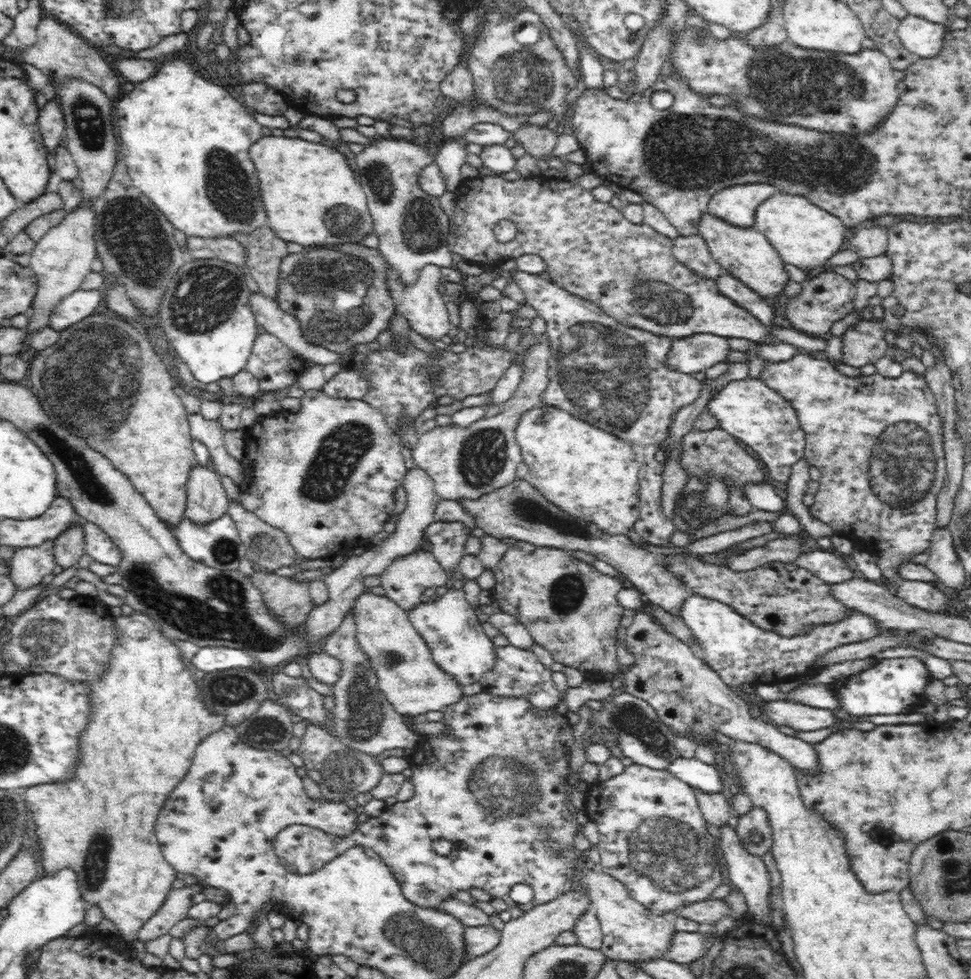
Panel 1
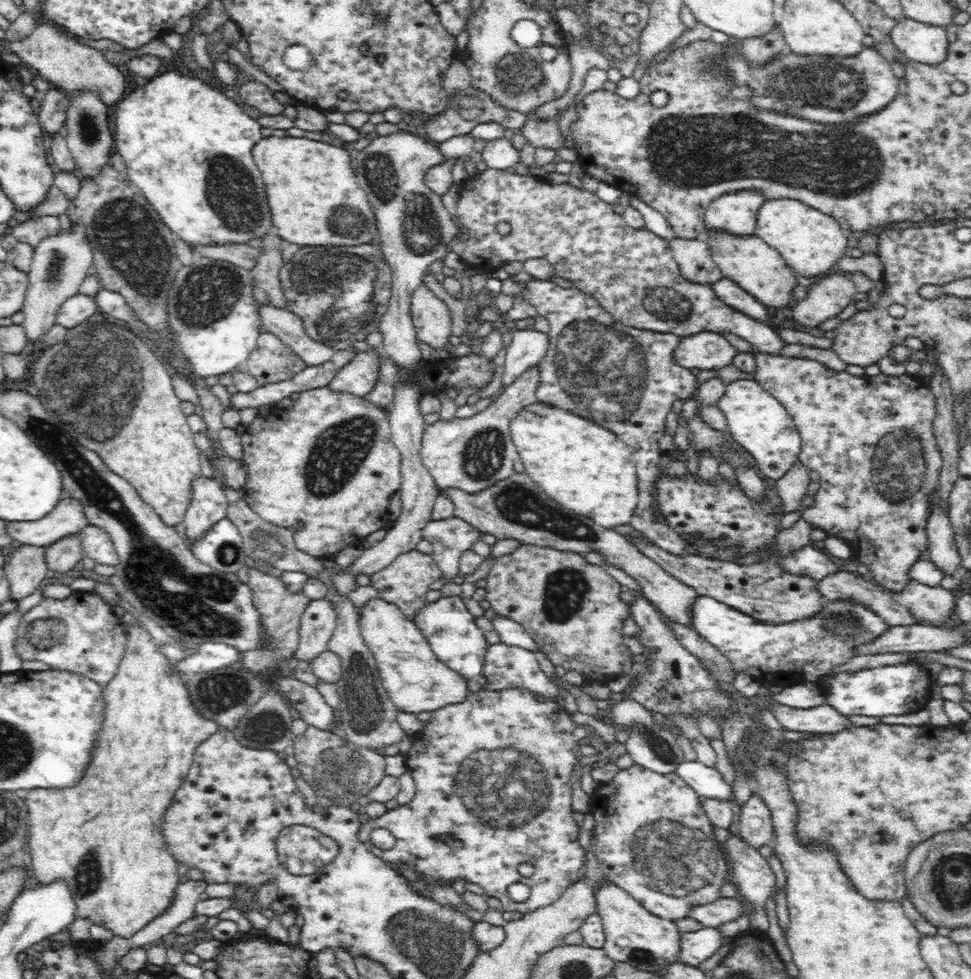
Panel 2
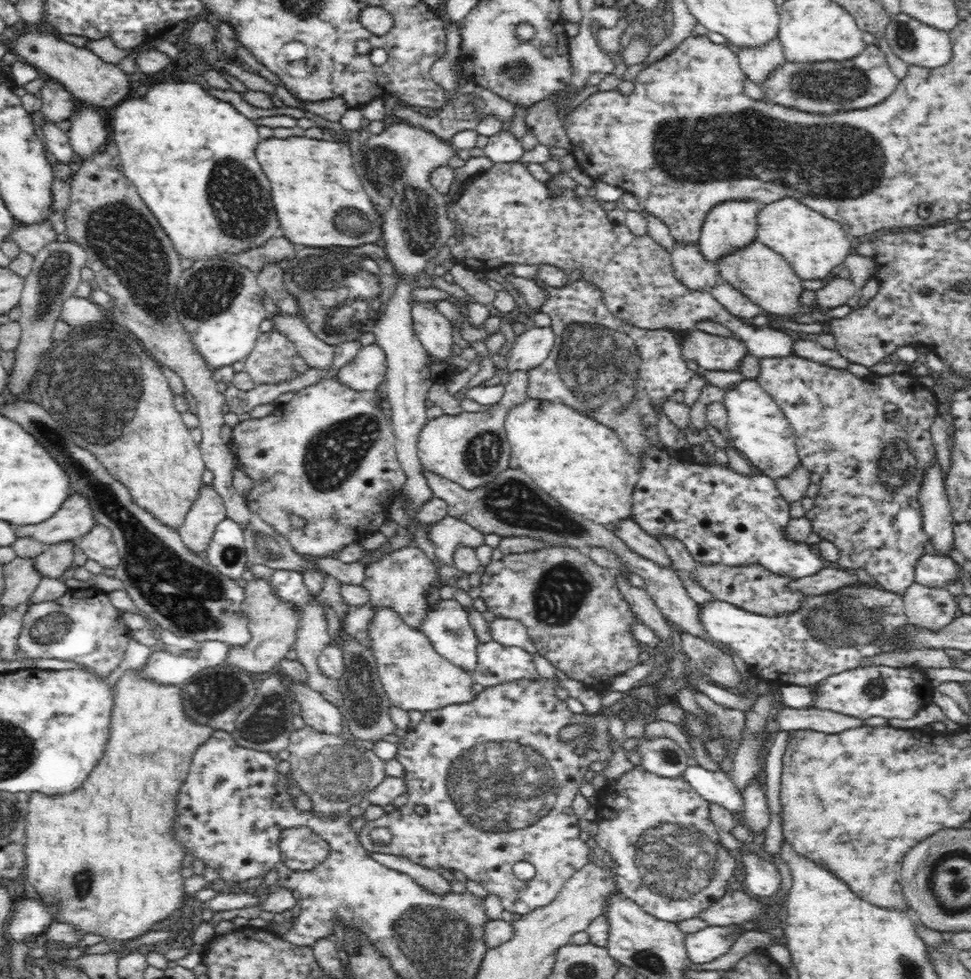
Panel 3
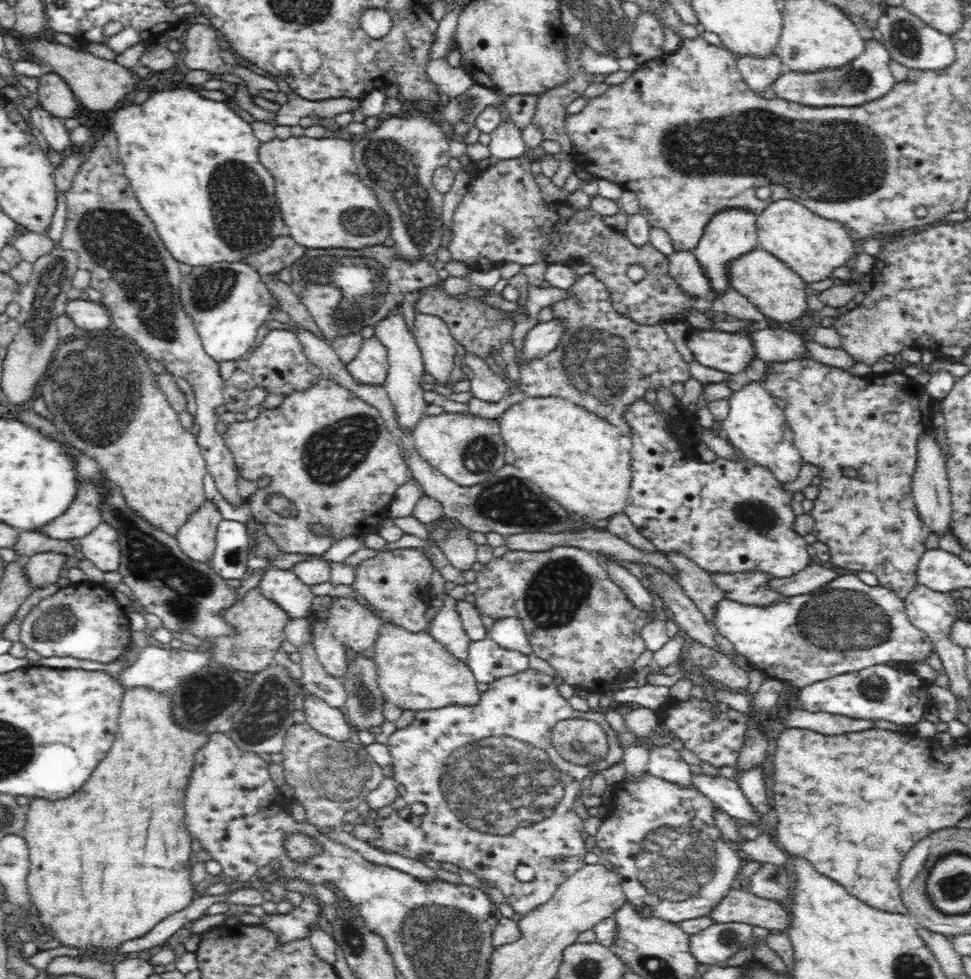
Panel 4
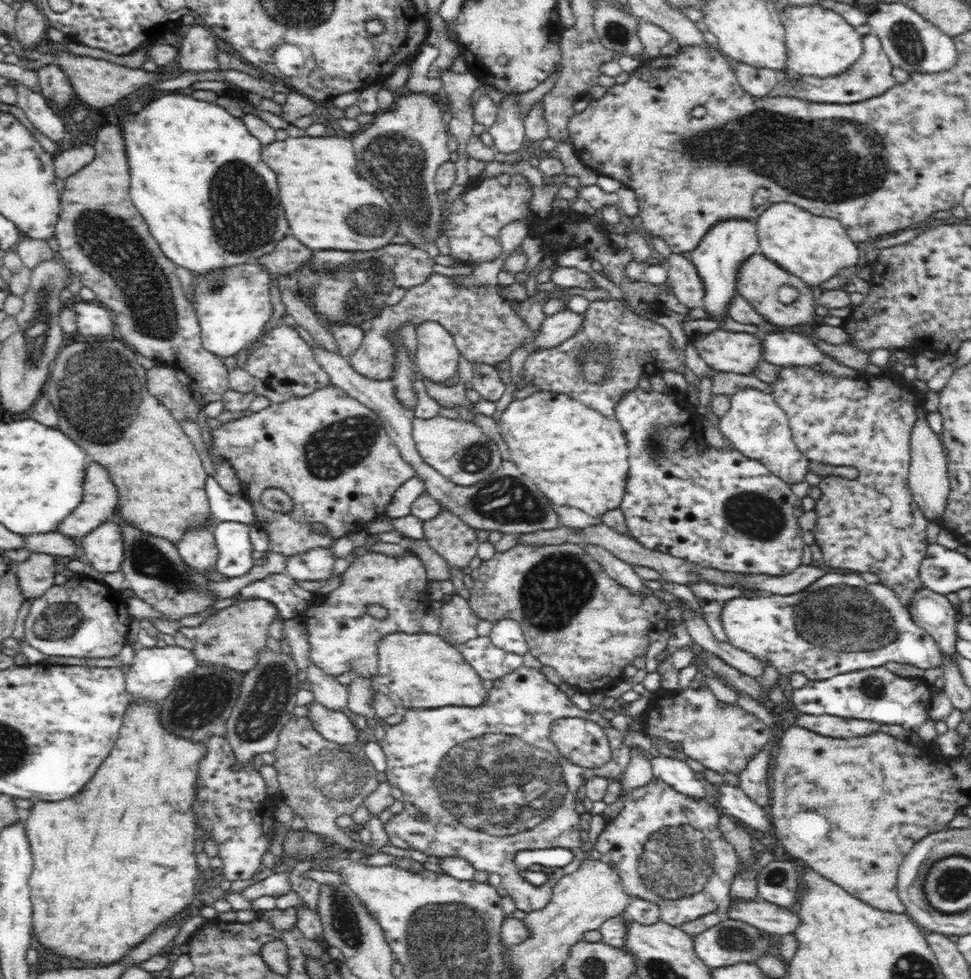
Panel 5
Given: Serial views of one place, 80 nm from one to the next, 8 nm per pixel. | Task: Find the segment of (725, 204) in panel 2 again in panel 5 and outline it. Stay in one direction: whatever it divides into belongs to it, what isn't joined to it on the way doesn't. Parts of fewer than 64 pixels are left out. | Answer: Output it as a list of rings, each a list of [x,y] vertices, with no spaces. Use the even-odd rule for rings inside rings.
[[[749,219],[719,220],[700,241],[700,244],[688,255],[694,263],[702,284],[704,285],[703,310],[709,314],[711,322],[723,322],[729,316],[729,304],[737,292],[739,267],[750,255],[760,253],[758,245],[757,226]]]

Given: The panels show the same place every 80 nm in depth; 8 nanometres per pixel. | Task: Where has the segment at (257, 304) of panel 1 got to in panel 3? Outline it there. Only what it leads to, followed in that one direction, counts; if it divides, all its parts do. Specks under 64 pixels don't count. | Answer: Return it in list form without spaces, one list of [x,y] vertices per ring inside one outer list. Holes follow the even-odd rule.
[[[284,313],[284,316],[273,319],[274,329],[285,334],[294,343],[299,355],[312,369],[331,369],[334,345],[320,340],[300,318]]]

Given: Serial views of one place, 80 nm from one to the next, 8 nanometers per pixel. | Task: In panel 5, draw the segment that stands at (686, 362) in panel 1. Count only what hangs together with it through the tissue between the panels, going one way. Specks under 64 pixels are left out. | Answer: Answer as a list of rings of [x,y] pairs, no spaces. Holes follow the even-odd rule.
[[[725,328],[691,339],[700,359],[711,369],[752,375],[763,359],[762,332],[732,332]]]

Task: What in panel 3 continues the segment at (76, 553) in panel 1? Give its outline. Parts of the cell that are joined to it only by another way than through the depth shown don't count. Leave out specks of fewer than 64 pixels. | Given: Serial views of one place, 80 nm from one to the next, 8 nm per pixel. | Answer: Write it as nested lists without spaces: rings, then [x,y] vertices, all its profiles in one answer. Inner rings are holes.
[[[66,541],[50,545],[46,552],[34,558],[34,567],[40,573],[40,578],[58,580],[70,568],[74,563],[73,543],[73,541]]]

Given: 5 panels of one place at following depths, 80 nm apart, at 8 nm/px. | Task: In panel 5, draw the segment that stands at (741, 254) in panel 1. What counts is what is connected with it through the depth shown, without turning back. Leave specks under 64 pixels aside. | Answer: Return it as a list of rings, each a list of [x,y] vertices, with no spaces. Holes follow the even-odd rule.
[[[756,253],[750,255],[739,267],[739,275],[737,280],[737,292],[753,305],[756,312],[764,319],[764,327],[772,329],[785,330],[790,327],[800,327],[802,325],[815,326],[818,320],[816,307],[818,298],[814,295],[814,291],[810,285],[807,285],[801,278],[790,274],[788,271],[779,267],[773,260],[766,258],[765,255]],[[782,284],[790,284],[794,288],[798,288],[800,298],[788,306],[784,306],[782,302],[778,302],[778,288]]]

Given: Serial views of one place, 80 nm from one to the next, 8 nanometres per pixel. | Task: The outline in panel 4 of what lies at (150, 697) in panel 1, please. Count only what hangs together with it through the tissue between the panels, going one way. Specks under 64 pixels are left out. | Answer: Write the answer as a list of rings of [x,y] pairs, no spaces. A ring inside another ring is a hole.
[[[150,687],[126,688],[123,692],[122,704],[119,714],[118,734],[116,740],[108,752],[108,756],[98,764],[90,780],[72,796],[62,800],[46,800],[34,798],[29,807],[26,808],[26,822],[23,828],[23,837],[29,846],[29,859],[31,862],[27,876],[27,885],[31,901],[38,909],[40,919],[40,931],[38,932],[45,940],[57,940],[59,946],[78,948],[82,954],[93,956],[96,954],[118,954],[119,947],[127,940],[140,938],[152,930],[158,922],[164,920],[174,912],[184,910],[195,898],[194,884],[191,881],[192,853],[191,833],[186,829],[185,824],[185,790],[189,785],[191,772],[195,763],[195,754],[204,746],[209,739],[208,733],[192,732],[182,730],[180,726],[172,721],[172,697],[168,693],[155,691]]]

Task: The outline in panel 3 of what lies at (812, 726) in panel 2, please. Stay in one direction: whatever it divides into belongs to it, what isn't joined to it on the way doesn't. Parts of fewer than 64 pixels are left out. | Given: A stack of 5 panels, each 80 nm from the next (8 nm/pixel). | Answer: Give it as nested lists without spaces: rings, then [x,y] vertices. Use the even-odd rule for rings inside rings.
[[[780,708],[773,718],[784,731],[813,730],[816,733],[840,734],[843,730],[864,726],[864,720],[831,710]]]

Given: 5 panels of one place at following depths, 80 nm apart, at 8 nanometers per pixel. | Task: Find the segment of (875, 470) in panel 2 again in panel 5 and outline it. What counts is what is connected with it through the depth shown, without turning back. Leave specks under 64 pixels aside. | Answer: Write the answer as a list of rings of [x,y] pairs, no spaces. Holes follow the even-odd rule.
[[[779,367],[780,380],[776,384],[771,384],[771,393],[774,395],[775,401],[784,409],[789,421],[789,427],[793,436],[793,441],[796,443],[798,450],[809,458],[811,461],[824,462],[824,464],[832,464],[832,466],[852,466],[856,468],[860,474],[846,482],[846,478],[842,476],[826,476],[821,478],[818,486],[822,491],[820,500],[816,501],[814,511],[817,513],[818,520],[811,532],[814,534],[816,545],[822,551],[821,563],[827,567],[838,569],[850,569],[858,573],[874,573],[878,575],[879,583],[887,588],[890,588],[897,598],[904,603],[906,608],[912,606],[914,594],[920,590],[926,589],[923,586],[922,580],[919,577],[919,567],[922,560],[926,557],[927,547],[927,519],[920,507],[914,500],[914,495],[909,487],[909,466],[911,460],[910,448],[910,434],[912,433],[913,426],[916,424],[916,408],[920,406],[920,400],[916,398],[916,394],[910,390],[908,380],[894,380],[890,382],[890,378],[870,378],[870,380],[858,380],[853,376],[836,376],[829,375],[825,372],[818,371],[813,367]]]

